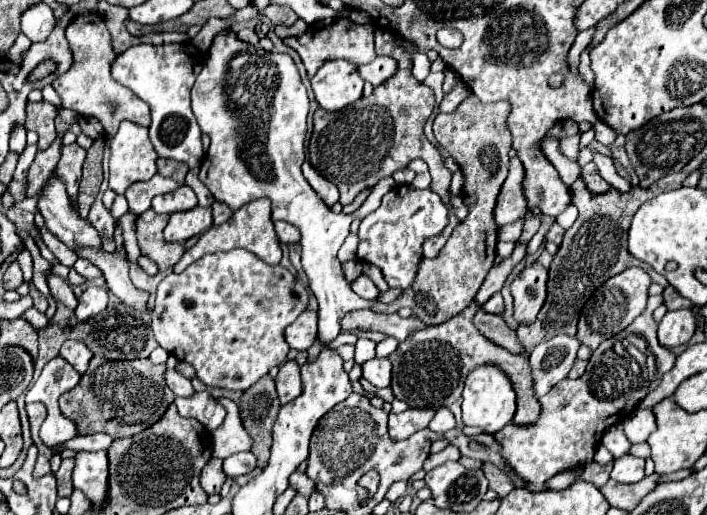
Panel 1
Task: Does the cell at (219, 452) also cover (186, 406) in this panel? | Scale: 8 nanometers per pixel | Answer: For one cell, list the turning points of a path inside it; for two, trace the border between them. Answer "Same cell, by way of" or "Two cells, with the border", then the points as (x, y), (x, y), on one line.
Two cells, with the border (210, 432), (222, 424), (227, 414), (225, 408), (219, 404), (218, 400)

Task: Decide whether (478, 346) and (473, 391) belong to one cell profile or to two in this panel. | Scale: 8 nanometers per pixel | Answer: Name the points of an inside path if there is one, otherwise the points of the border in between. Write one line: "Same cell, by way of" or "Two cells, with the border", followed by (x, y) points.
Two cells, with the border (461, 398), (467, 375), (472, 370), (487, 363), (497, 366), (508, 376), (516, 393), (517, 410), (513, 421)

